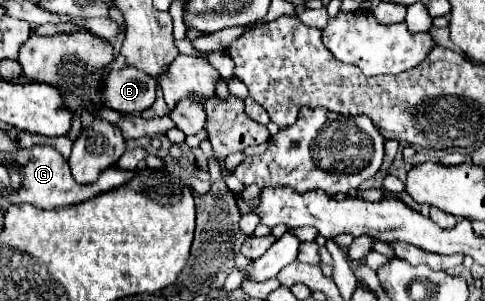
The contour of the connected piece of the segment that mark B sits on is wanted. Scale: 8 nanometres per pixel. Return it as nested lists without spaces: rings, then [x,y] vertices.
[[[125,67],[125,69],[111,69],[105,75],[103,87],[101,87],[101,99],[105,103],[105,107],[115,109],[119,113],[141,113],[147,107],[153,105],[155,101],[155,79],[149,79],[149,75],[145,75],[145,71],[137,71],[135,67]]]

